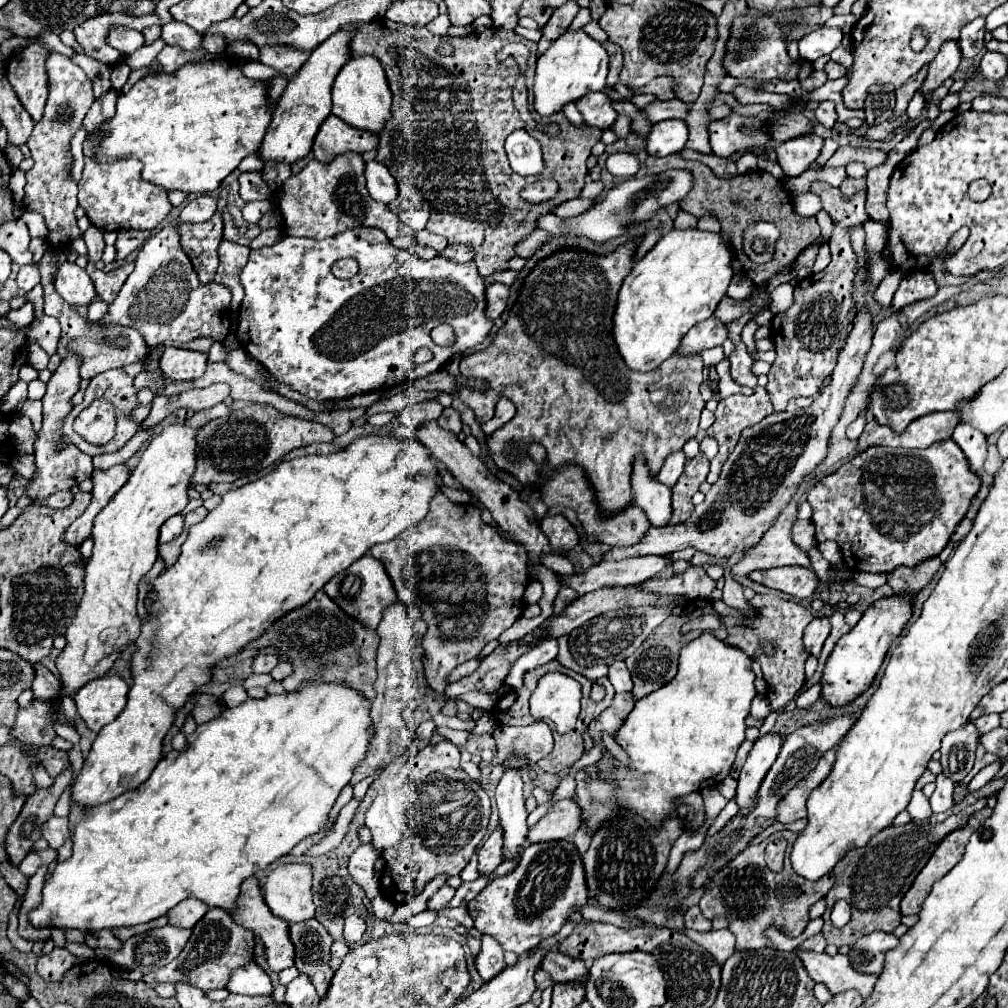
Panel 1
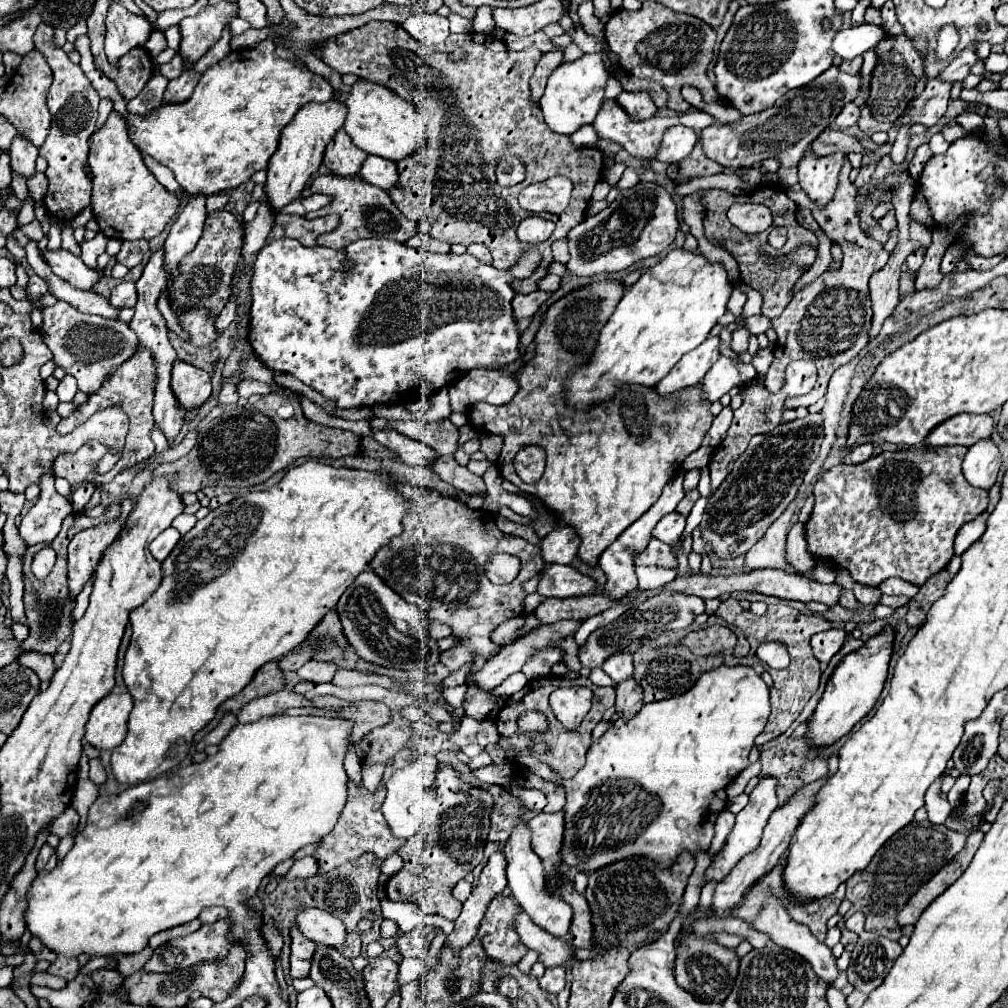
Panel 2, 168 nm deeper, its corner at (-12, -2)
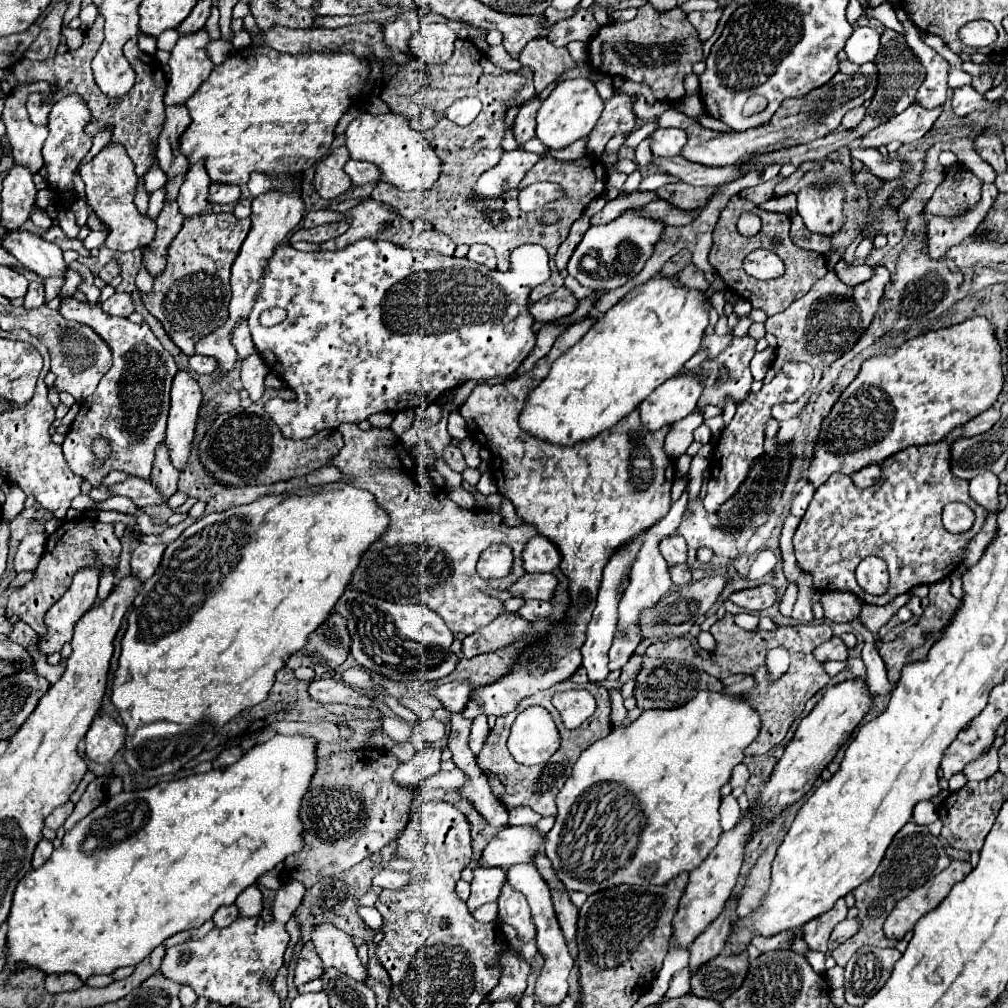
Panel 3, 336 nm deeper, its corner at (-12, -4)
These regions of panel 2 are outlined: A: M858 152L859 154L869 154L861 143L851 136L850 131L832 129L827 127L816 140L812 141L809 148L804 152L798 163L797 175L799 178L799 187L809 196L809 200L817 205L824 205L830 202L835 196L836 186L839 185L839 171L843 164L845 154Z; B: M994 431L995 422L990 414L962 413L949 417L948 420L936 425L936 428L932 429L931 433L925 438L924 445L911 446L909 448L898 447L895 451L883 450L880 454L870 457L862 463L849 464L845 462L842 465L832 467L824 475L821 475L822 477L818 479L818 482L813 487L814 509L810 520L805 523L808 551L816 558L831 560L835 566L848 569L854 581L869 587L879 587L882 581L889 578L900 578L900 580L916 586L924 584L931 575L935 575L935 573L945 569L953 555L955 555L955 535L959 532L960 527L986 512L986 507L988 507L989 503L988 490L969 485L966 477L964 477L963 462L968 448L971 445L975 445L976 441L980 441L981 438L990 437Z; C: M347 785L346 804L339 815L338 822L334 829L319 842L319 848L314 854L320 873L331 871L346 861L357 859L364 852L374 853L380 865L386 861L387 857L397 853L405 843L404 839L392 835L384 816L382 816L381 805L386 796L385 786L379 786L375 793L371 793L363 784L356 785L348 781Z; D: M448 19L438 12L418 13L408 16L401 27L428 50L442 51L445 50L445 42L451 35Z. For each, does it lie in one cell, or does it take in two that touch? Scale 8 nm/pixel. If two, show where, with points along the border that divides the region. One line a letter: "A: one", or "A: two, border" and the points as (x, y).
A: two, border (809, 147), (818, 155), (834, 151), (840, 151), (844, 154)
B: two, border (923, 445), (937, 447), (961, 444), (967, 448)
C: one
D: one

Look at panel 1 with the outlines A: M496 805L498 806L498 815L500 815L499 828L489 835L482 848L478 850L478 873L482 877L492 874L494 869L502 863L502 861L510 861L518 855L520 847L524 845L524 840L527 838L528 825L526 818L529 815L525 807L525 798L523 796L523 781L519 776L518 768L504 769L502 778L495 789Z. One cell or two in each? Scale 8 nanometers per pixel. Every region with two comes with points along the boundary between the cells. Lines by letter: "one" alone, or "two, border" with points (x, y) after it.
A: two, border (499, 827), (501, 834), (500, 857), (503, 860)

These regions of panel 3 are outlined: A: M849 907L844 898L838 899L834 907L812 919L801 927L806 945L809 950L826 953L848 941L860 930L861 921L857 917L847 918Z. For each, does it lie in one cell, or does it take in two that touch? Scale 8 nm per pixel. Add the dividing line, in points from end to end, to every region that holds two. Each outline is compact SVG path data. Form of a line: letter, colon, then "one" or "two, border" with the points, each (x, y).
A: two, border (846, 918), (829, 934), (827, 944), (829, 949)

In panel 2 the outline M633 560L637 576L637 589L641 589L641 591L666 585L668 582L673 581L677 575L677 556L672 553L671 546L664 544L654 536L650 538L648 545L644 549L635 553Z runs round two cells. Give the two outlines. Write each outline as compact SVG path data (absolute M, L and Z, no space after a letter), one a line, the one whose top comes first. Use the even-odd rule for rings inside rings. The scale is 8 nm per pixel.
M652 536L648 545L633 556L634 566L661 566L661 568L677 568L677 556L674 556L671 546Z
M635 566L637 589L646 591L668 584L676 577L677 568L661 568L661 566Z

